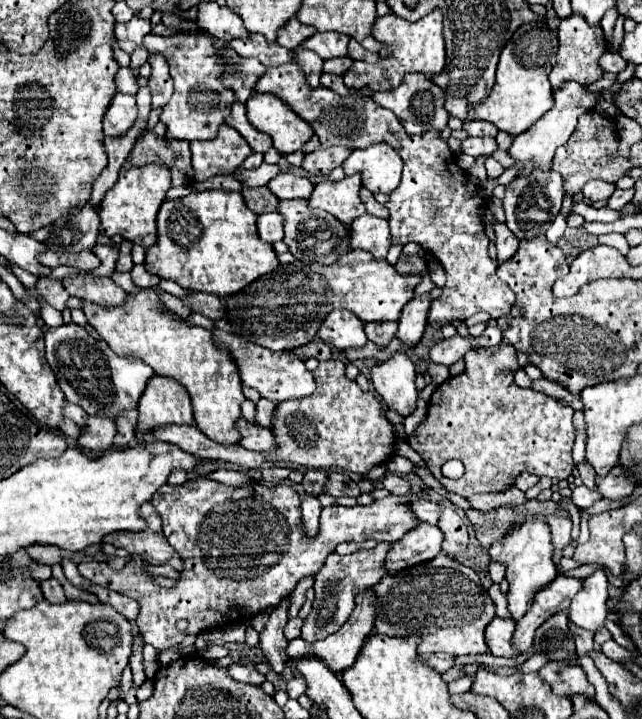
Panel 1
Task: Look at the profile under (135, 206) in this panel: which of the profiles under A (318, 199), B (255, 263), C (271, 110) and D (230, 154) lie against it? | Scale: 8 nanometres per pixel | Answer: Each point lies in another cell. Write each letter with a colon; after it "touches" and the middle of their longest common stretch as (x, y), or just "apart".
A: apart
B: touches (156, 226)
C: apart
D: apart

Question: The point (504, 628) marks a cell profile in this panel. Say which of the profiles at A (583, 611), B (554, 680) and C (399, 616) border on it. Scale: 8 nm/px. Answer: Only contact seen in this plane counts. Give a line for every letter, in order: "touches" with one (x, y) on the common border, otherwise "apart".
A: apart
B: apart
C: touches (484, 635)

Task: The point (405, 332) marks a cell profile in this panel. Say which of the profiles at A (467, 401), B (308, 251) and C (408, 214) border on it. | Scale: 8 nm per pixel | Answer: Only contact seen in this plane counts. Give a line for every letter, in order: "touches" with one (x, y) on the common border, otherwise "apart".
A: apart
B: apart
C: touches (428, 313)

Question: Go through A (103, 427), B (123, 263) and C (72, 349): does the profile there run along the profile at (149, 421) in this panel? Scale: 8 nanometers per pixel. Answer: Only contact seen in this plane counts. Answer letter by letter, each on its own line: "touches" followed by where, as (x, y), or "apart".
A: apart
B: apart
C: touches (143, 390)

